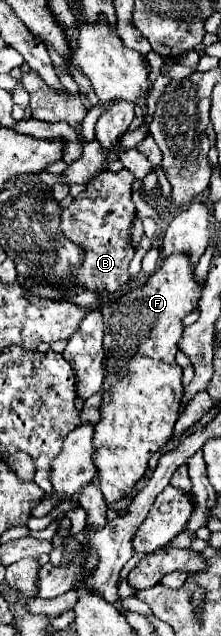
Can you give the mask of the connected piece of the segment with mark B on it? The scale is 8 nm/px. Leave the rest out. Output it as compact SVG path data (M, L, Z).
M121 170L119 174L101 172L85 190L73 200L69 208L63 210L61 232L77 246L83 248L85 260L73 270L73 276L79 286L95 292L117 292L127 290L129 262L135 254L131 242L131 224L135 220L135 204L131 200L133 174Z

